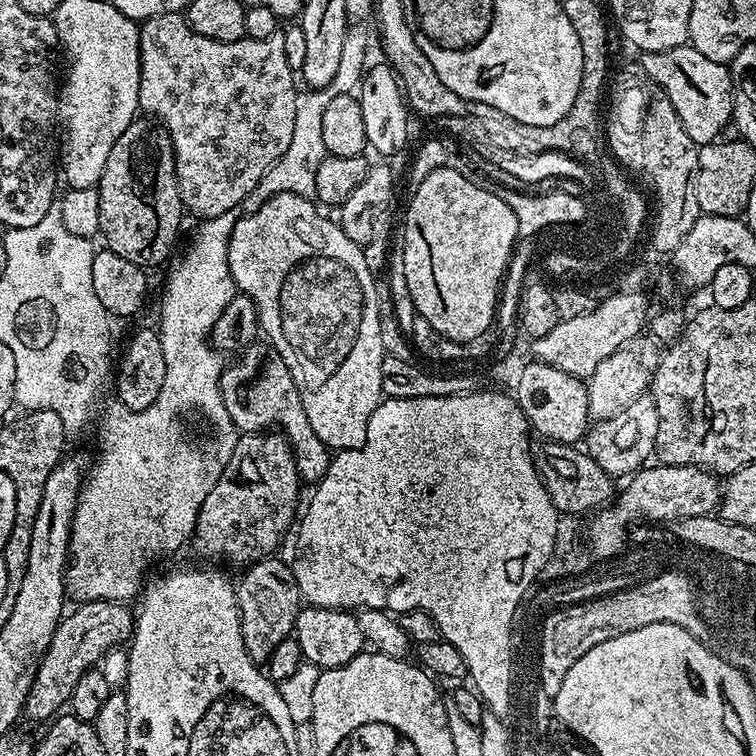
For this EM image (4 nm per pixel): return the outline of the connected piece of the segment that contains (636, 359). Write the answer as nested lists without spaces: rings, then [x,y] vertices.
[[[641,334],[623,343],[614,354],[599,362],[598,368],[586,380],[589,417],[593,421],[609,420],[614,418],[614,414],[622,414],[622,410],[645,395],[649,391],[656,367],[660,364],[661,355],[661,345],[651,335]]]

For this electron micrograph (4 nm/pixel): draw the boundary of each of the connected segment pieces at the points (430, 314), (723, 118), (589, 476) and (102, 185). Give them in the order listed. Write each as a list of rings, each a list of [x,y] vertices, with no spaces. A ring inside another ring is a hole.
[[[442,168],[434,170],[432,174],[426,176],[421,184],[415,185],[412,201],[408,204],[408,209],[404,212],[404,257],[402,263],[406,270],[406,286],[410,286],[410,298],[414,298],[414,306],[438,334],[442,334],[451,340],[469,340],[478,338],[494,320],[497,318],[498,297],[501,291],[501,283],[508,270],[509,260],[512,257],[513,248],[518,243],[519,218],[515,207],[507,199],[495,197],[489,190],[482,190],[481,186],[476,186],[474,182],[467,179],[463,171],[456,171],[452,168]]]
[[[686,43],[674,50],[651,53],[653,68],[651,79],[657,81],[660,89],[668,96],[684,124],[686,134],[697,146],[713,143],[720,132],[734,116],[732,111],[732,73],[728,64],[719,64],[700,54]]]
[[[541,441],[533,447],[533,460],[551,501],[563,515],[590,514],[605,507],[615,495],[613,477],[606,474],[587,451],[575,445]]]
[[[137,118],[122,130],[122,138],[114,142],[110,158],[106,158],[106,170],[98,185],[98,218],[100,219],[99,235],[104,236],[107,251],[134,262],[140,268],[151,270],[160,264],[172,252],[176,239],[180,236],[180,223],[186,217],[186,209],[176,181],[176,159],[170,134],[164,125],[155,118]]]

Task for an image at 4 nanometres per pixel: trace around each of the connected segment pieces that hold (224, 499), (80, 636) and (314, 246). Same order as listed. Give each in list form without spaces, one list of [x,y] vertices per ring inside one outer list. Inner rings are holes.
[[[265,430],[239,438],[232,453],[226,456],[215,486],[202,502],[194,545],[197,554],[208,559],[205,561],[247,566],[269,559],[283,542],[288,527],[297,523],[302,481],[287,436],[276,430]]]
[[[89,600],[81,603],[67,613],[60,621],[58,630],[54,630],[54,638],[44,652],[40,665],[32,679],[28,697],[24,703],[23,719],[44,720],[48,722],[61,711],[60,708],[69,703],[74,694],[74,686],[78,686],[78,678],[90,669],[97,667],[101,658],[111,648],[121,647],[131,641],[134,627],[133,609],[128,609],[124,602],[110,600]]]
[[[283,192],[270,198],[257,212],[241,215],[228,236],[228,265],[237,289],[254,302],[260,315],[260,331],[266,337],[267,343],[276,348],[278,354],[282,354],[282,362],[286,362],[294,378],[294,386],[298,386],[298,394],[302,398],[302,410],[306,410],[306,419],[310,421],[316,437],[329,450],[361,448],[366,442],[366,426],[370,426],[370,414],[374,414],[381,400],[385,399],[382,390],[382,358],[386,354],[386,348],[384,348],[384,328],[380,325],[380,296],[376,293],[376,280],[372,277],[372,268],[364,257],[365,249],[350,238],[346,238],[339,223],[335,219],[327,220],[319,210],[321,211],[309,197]]]

